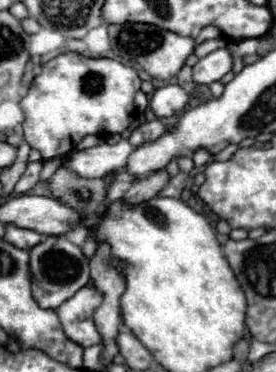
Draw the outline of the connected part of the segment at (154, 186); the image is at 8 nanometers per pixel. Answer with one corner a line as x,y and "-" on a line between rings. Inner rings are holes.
166,170
154,172
154,174
150,174
150,176
146,176
146,178
134,180
132,186
130,186
130,190
128,190
122,198
124,198
124,202
130,204
130,206
136,206
136,204
140,204
140,202
148,202
148,200
152,200
152,198
158,196
158,192
162,190
162,186
164,186
166,182
168,182

